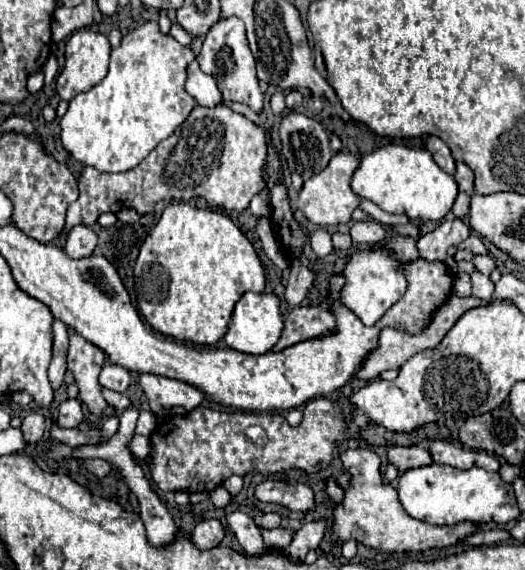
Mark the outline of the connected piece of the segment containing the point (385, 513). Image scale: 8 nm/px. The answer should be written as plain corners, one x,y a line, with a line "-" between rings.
347,449
341,453
341,461
351,475
351,487
345,489
345,499
335,505
333,511
333,533
337,535
337,543
343,545
349,539
355,539
367,547
403,553
403,551
425,551
435,547
449,547
459,543
461,539
473,535
477,525
471,521
463,521
451,527
431,527
425,521
417,521
405,513
399,503
397,491
391,485
383,483
381,477
381,459
371,449

